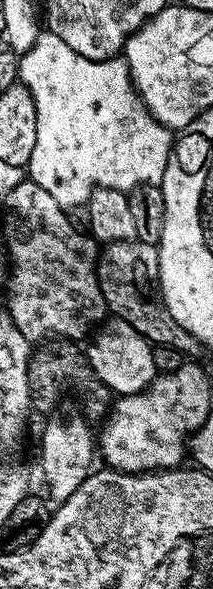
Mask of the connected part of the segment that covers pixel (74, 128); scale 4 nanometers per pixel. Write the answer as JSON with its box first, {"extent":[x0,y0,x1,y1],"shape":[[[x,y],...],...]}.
{"extent":[18,32,174,212],"shape":[[[42,32],[36,37],[34,46],[25,54],[19,55],[18,78],[29,89],[34,106],[37,108],[37,144],[34,146],[34,152],[31,153],[26,167],[27,177],[34,184],[38,184],[38,187],[42,188],[43,191],[50,192],[50,195],[54,196],[54,200],[64,207],[65,211],[72,212],[75,206],[83,207],[87,203],[90,192],[97,186],[129,192],[136,186],[159,184],[164,179],[168,157],[172,154],[174,145],[173,131],[169,130],[167,126],[163,126],[144,106],[144,101],[140,99],[136,87],[132,84],[128,63],[124,61],[123,57],[107,58],[105,62],[91,62],[86,56],[78,56],[78,52],[74,52],[74,48],[70,48],[70,44],[66,44],[66,40],[58,40],[58,36],[54,36],[51,32]]]}

